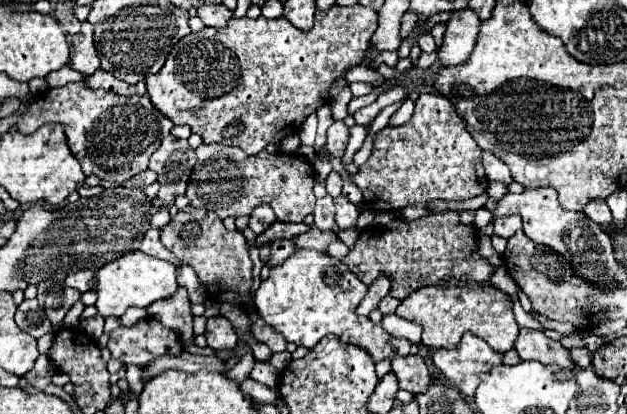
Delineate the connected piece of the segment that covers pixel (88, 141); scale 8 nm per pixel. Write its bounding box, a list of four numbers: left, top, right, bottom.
[17,83,173,185]

